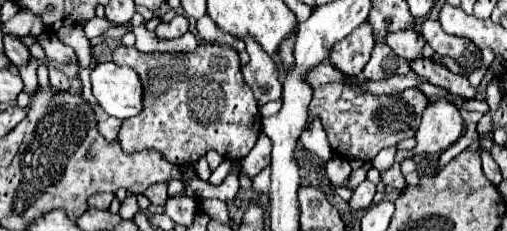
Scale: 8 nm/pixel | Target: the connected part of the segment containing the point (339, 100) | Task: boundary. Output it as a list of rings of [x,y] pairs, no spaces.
[[[333,82],[315,88],[313,100],[309,104],[309,116],[315,114],[321,118],[323,128],[329,136],[329,146],[335,154],[347,160],[357,158],[371,162],[383,148],[395,146],[397,142],[415,136],[427,104],[427,96],[417,88],[409,88],[393,96],[375,96],[359,90],[355,84],[341,86],[341,82]]]

